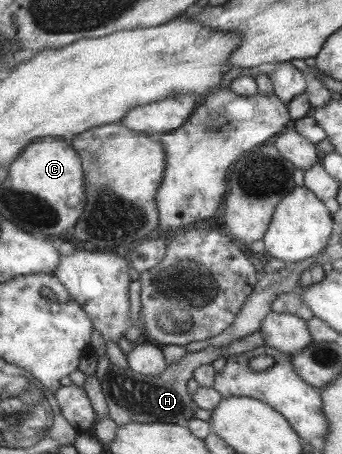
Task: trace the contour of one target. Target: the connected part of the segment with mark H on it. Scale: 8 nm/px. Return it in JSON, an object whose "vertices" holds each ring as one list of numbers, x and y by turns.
{"vertices":[[257,331,223,347,223,349,209,347,202,351,191,351,178,364,170,364,170,368,159,376,141,374,131,368,113,365,102,378,103,390,111,408,111,417,120,426,131,422,160,422,189,427,190,421,197,418,197,410,200,407,189,392,189,380,195,379,195,372,204,365,218,366,219,361,231,356,231,354,241,354,263,345,265,345,263,335]]}

